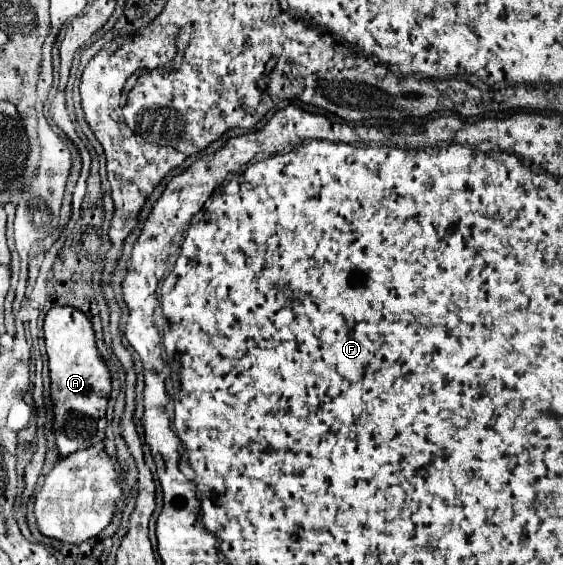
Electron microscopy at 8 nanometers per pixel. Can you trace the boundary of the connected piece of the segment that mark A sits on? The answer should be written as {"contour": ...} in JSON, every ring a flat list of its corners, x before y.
{"contour":[[53,306,43,324,45,346,51,370,53,436,59,458,89,448,105,438,105,408,111,392,111,376,95,346,95,332,89,318,71,306]]}

